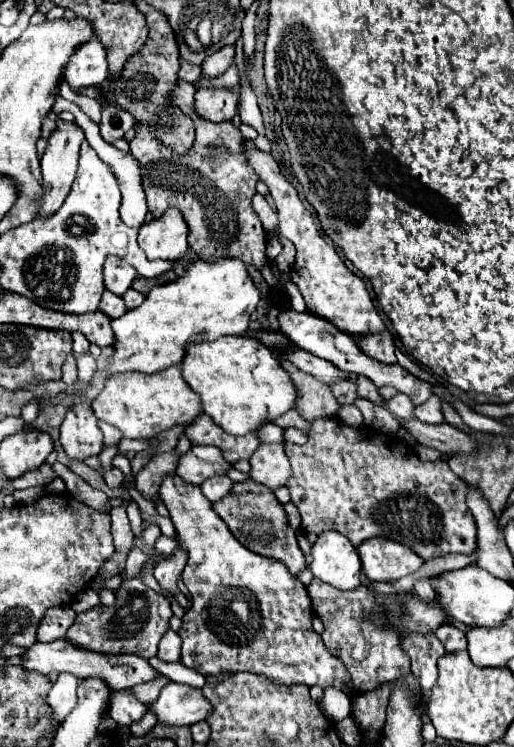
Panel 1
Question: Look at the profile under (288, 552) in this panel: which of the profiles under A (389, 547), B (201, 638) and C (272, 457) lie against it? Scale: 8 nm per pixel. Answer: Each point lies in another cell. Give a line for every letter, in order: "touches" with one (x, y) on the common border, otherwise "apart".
A: apart
B: touches (248, 548)
C: touches (262, 484)

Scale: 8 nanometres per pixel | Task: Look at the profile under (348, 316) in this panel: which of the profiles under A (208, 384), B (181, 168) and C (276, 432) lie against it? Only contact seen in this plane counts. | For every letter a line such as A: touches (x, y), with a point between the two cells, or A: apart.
A: apart
B: touches (247, 160)
C: apart

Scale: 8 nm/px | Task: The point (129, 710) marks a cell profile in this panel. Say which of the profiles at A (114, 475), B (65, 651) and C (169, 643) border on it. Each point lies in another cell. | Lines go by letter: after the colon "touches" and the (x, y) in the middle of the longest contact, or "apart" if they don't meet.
A: apart
B: touches (120, 690)
C: apart

